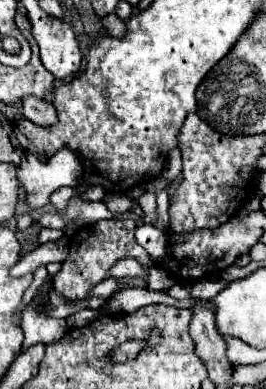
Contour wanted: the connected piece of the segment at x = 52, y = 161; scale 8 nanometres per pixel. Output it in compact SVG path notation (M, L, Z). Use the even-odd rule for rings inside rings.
M58 151L46 161L40 161L36 155L24 155L18 171L18 183L26 191L28 205L32 209L42 209L50 203L50 195L68 185L76 187L82 177L80 159L72 151Z

